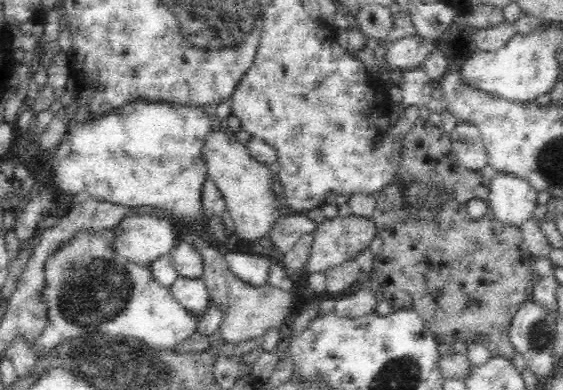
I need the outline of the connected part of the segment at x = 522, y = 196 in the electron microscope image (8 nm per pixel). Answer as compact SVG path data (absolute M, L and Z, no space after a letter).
M496 169L488 179L488 205L493 213L506 224L518 224L533 218L537 202L535 190L523 177Z

